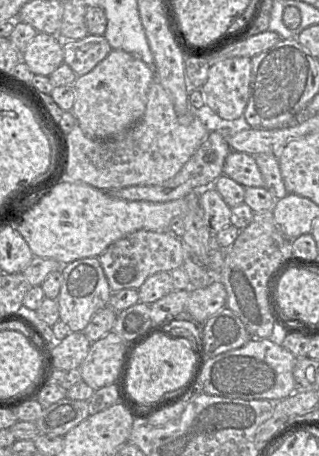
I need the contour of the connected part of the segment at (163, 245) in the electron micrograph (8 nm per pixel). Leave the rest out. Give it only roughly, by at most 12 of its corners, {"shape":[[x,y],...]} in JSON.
{"shape":[[138,230],[98,260],[113,293],[182,267],[169,230]]}

